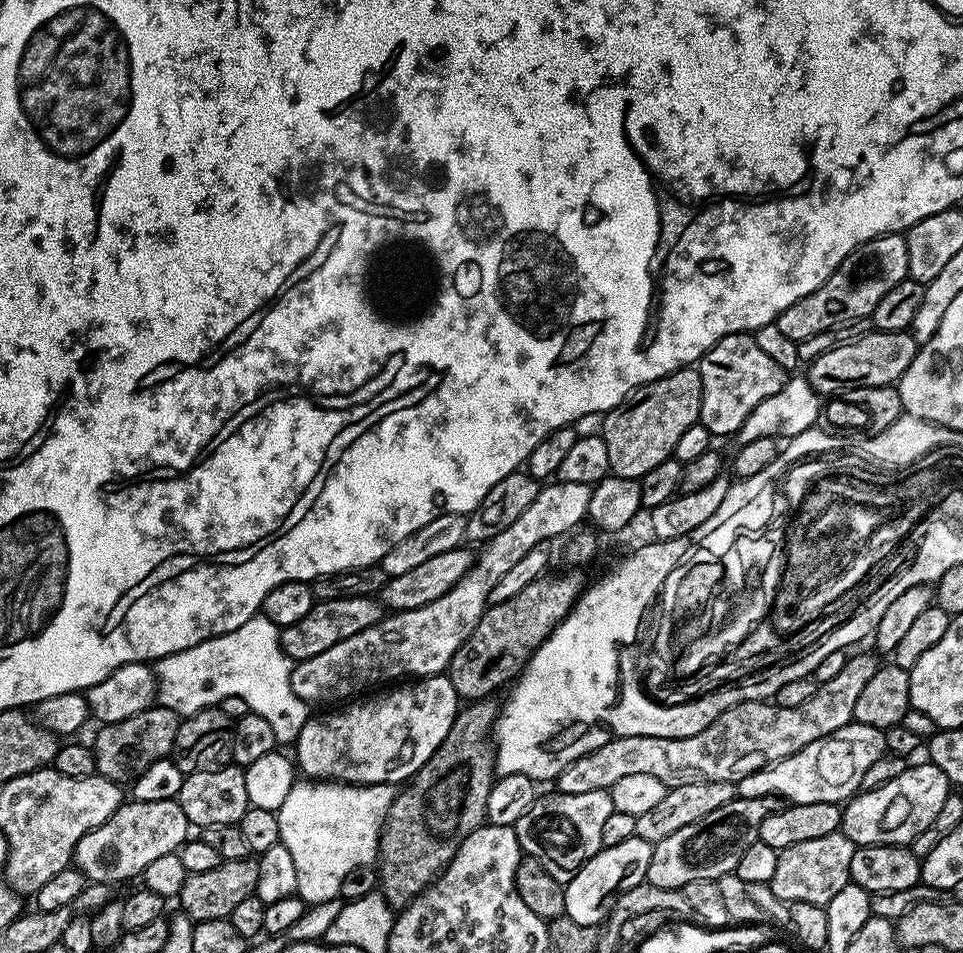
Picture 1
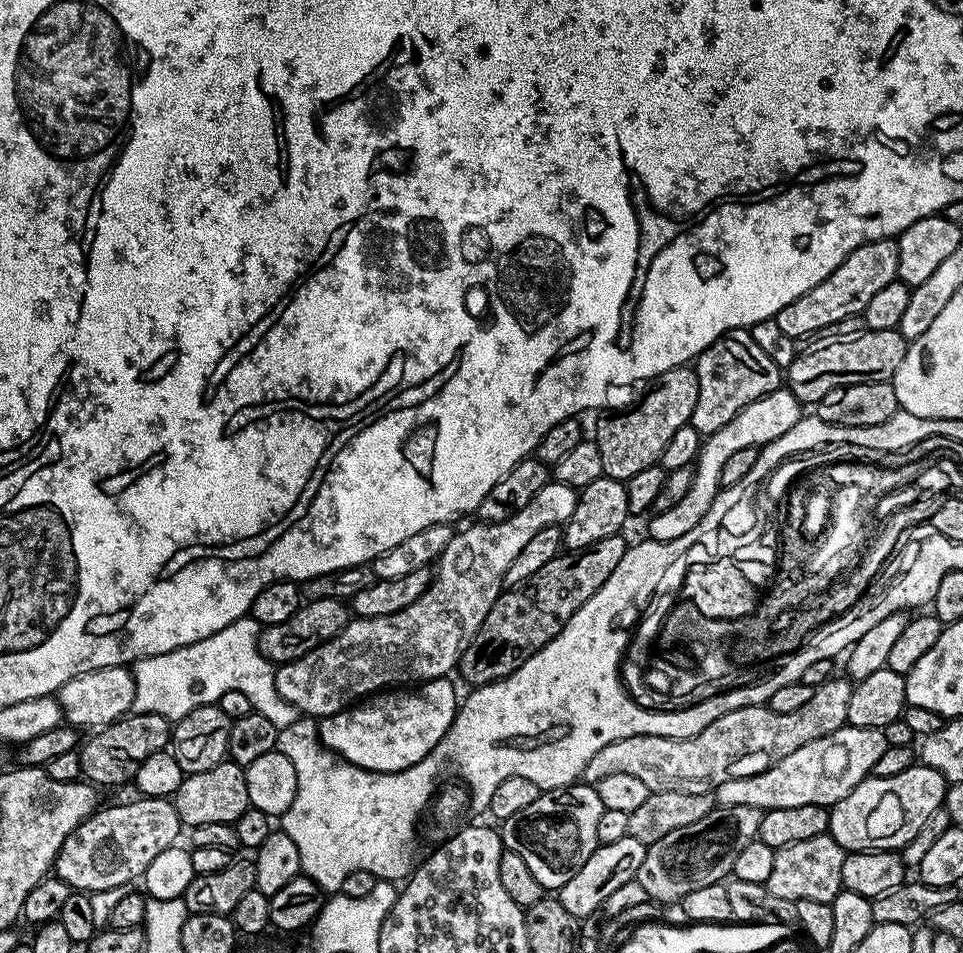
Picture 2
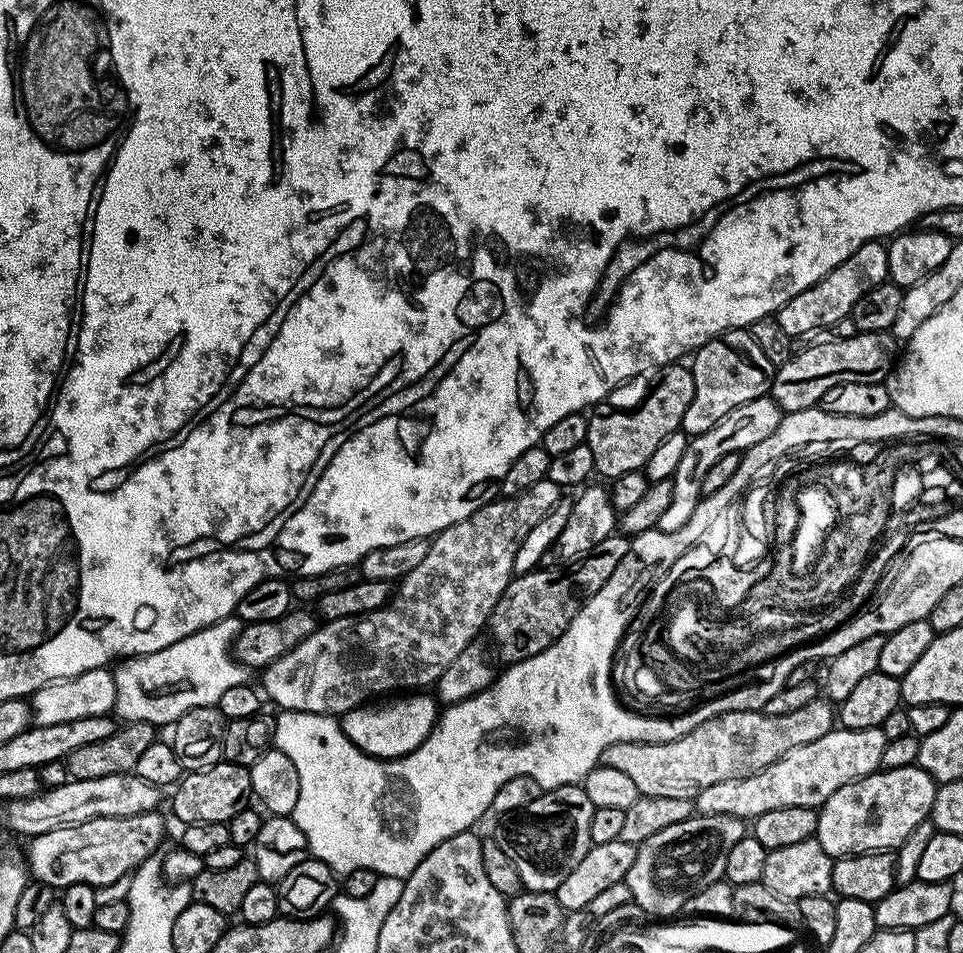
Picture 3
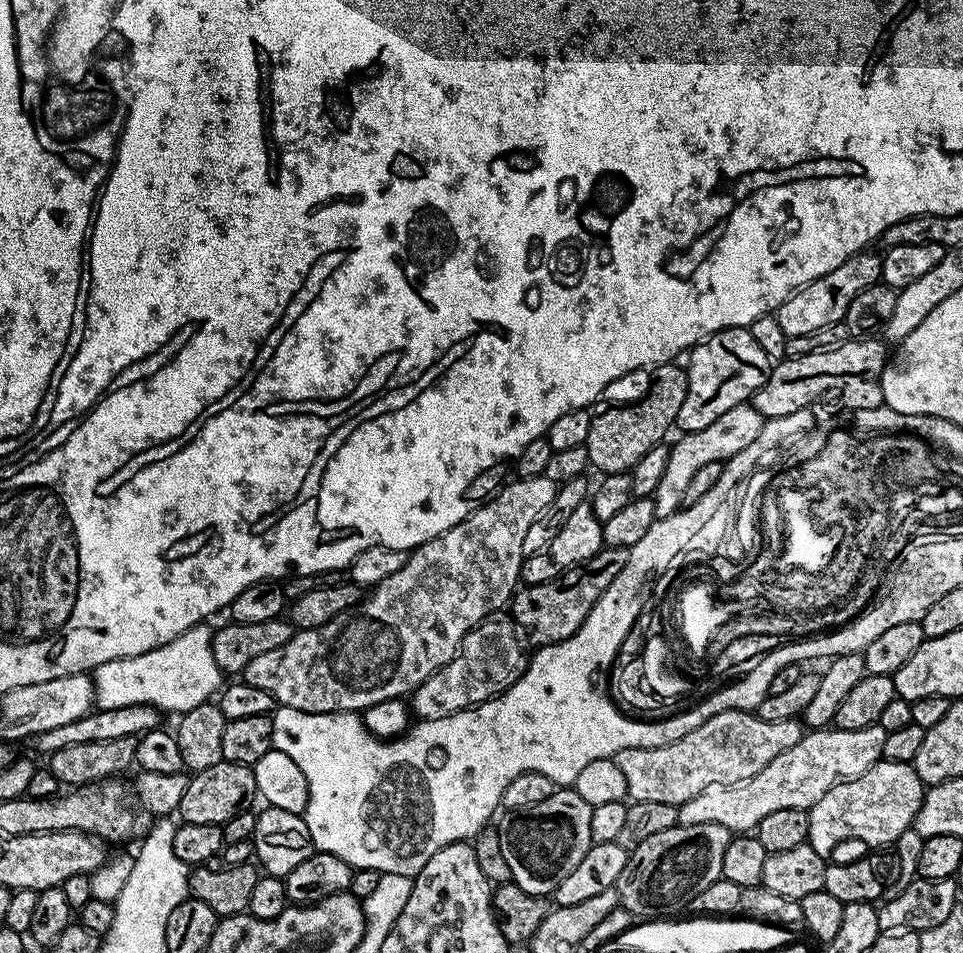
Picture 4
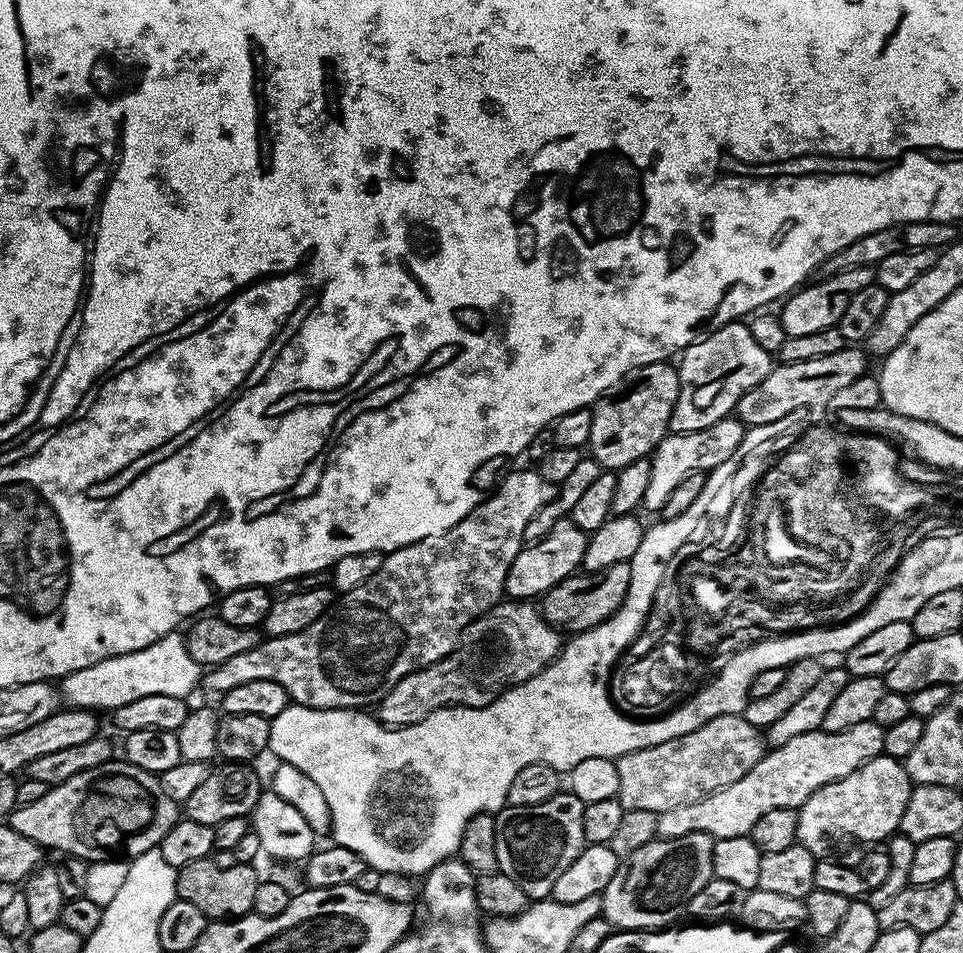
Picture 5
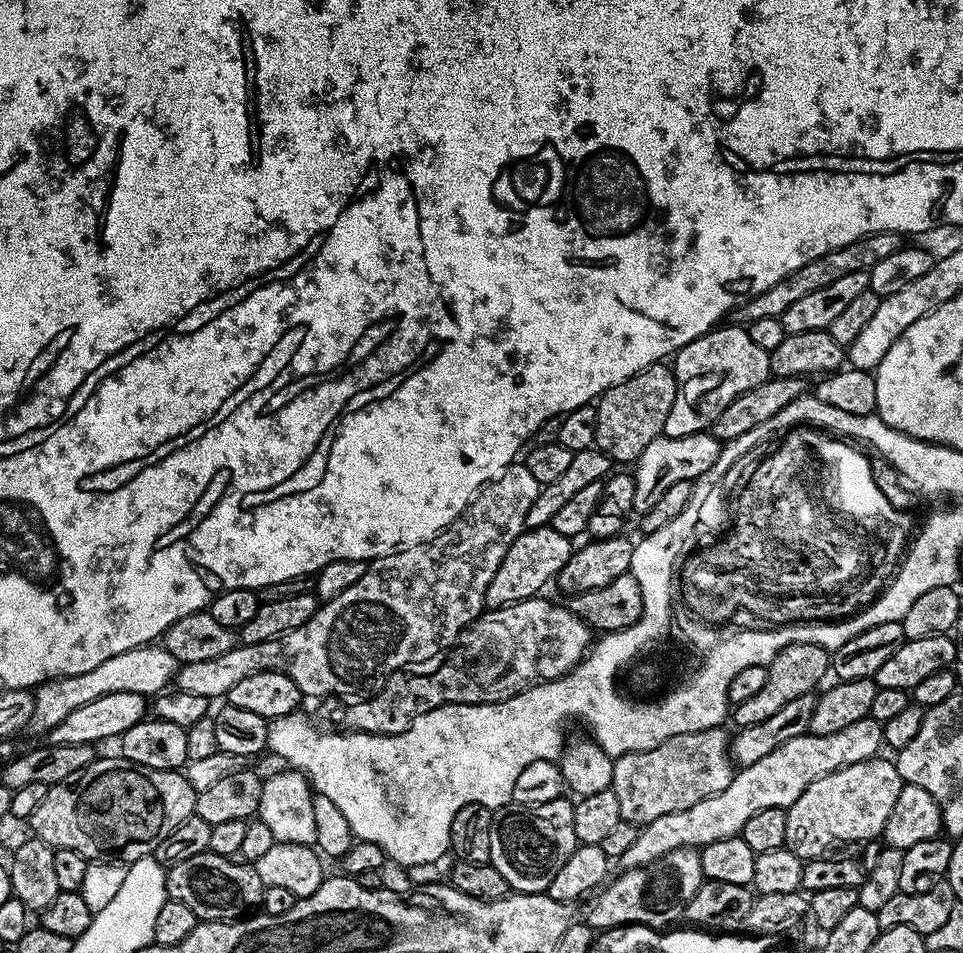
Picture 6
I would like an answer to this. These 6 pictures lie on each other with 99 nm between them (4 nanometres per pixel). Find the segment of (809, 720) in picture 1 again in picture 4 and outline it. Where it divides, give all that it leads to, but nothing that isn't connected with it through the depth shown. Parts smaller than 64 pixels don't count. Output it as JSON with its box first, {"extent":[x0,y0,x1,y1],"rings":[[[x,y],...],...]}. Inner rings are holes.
{"extent":[614,708,806,806],"rings":[[[735,708],[714,714],[714,718],[666,746],[627,748],[617,752],[614,759],[618,770],[626,777],[629,801],[666,802],[679,806],[682,802],[690,802],[694,794],[702,794],[706,786],[754,778],[754,774],[766,770],[778,754],[790,750],[790,746],[798,746],[804,735],[806,729],[799,719],[766,722],[755,711]]]}

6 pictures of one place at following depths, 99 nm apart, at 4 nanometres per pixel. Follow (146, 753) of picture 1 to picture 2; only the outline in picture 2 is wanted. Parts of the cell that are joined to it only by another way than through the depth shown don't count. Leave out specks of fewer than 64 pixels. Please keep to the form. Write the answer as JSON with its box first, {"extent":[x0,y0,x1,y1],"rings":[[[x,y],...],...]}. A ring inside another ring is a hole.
{"extent":[78,712,173,789],"rings":[[[132,712],[102,729],[93,731],[89,735],[92,737],[85,744],[83,741],[78,748],[83,779],[101,789],[116,788],[127,780],[128,783],[135,781],[138,766],[142,766],[142,762],[146,762],[150,754],[158,754],[169,747],[172,730],[173,725],[162,714]]]}

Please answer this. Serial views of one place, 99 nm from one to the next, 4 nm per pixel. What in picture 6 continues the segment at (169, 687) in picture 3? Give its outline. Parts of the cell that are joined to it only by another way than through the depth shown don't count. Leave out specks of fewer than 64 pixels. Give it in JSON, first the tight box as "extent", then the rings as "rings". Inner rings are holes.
{"extent":[30,646,178,734],"rings":[[[141,646],[131,648],[122,654],[114,654],[114,658],[106,658],[102,666],[94,666],[94,670],[86,670],[86,674],[77,676],[61,676],[58,680],[46,680],[35,689],[34,714],[30,723],[40,734],[48,733],[66,714],[78,710],[78,706],[86,706],[86,702],[94,702],[94,698],[102,698],[102,694],[115,692],[143,692],[160,694],[173,683],[178,665],[176,659],[162,646]]]}

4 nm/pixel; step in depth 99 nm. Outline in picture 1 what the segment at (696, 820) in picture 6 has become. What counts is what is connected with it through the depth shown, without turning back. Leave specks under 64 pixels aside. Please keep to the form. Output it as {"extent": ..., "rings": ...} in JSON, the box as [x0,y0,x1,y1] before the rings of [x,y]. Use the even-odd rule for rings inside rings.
{"extent":[735,722,885,804],"rings":[[[853,722],[842,726],[842,730],[834,730],[834,734],[826,738],[818,738],[818,742],[810,742],[810,746],[798,750],[798,754],[790,754],[790,758],[782,758],[777,764],[746,774],[746,778],[735,781],[736,794],[739,798],[759,801],[763,801],[764,796],[781,796],[784,799],[781,801],[793,804],[840,804],[860,788],[862,774],[866,774],[866,770],[870,770],[870,766],[885,754],[884,732],[874,726]]]}

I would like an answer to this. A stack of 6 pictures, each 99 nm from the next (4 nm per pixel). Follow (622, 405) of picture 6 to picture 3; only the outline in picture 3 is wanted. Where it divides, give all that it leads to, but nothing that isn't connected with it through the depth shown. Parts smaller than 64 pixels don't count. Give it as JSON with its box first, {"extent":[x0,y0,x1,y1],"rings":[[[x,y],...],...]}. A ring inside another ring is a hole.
{"extent":[588,362,694,478],"rings":[[[680,362],[664,364],[655,369],[655,376],[656,381],[653,382],[648,397],[637,408],[632,408],[629,412],[591,413],[588,421],[588,445],[594,454],[594,466],[599,475],[615,478],[641,471],[650,454],[654,454],[654,449],[661,444],[662,438],[666,438],[666,434],[681,431],[682,418],[686,410],[690,410],[690,402],[694,402],[691,367]]]}

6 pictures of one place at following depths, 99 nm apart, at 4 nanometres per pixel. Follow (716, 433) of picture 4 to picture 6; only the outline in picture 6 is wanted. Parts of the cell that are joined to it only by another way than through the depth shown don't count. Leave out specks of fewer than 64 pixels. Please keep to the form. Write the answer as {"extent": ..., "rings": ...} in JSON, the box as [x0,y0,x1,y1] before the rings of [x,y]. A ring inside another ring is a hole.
{"extent":[634,430,721,514],"rings":[[[708,430],[682,438],[670,438],[662,434],[654,442],[650,442],[650,446],[646,446],[646,450],[642,450],[640,459],[634,464],[635,511],[643,514],[646,510],[650,510],[650,506],[654,506],[654,502],[658,502],[658,498],[662,498],[662,493],[668,487],[674,486],[674,482],[699,480],[702,474],[706,474],[706,470],[710,470],[710,466],[714,466],[714,462],[718,462],[721,447],[721,441],[717,440]]]}

